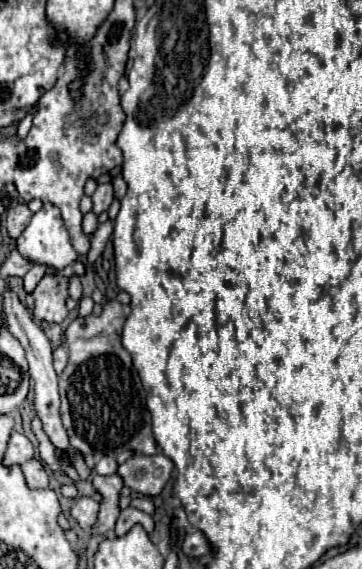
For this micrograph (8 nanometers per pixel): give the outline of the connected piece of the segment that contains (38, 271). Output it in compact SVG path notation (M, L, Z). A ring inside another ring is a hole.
M35 264L35 266L23 276L23 290L25 290L25 294L31 294L31 290L37 286L37 282L45 276L45 270L47 270L45 266L41 266L41 264L37 266L37 264Z

